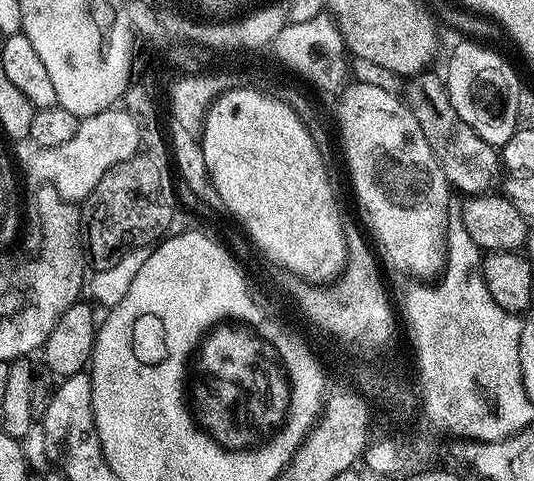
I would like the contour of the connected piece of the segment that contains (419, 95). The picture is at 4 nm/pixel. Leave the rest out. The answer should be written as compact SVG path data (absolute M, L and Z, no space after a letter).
M425 69L416 77L410 78L409 95L407 102L413 110L415 121L419 121L419 129L423 129L423 137L431 145L435 157L441 162L441 168L445 174L445 180L450 188L465 191L466 196L479 195L490 190L493 178L499 168L498 148L487 145L467 121L455 113L455 109L449 100L449 94L445 88L445 80L440 74L432 75L431 70Z

